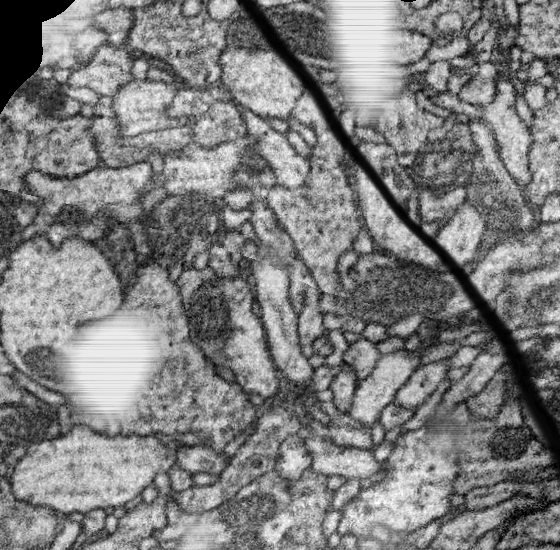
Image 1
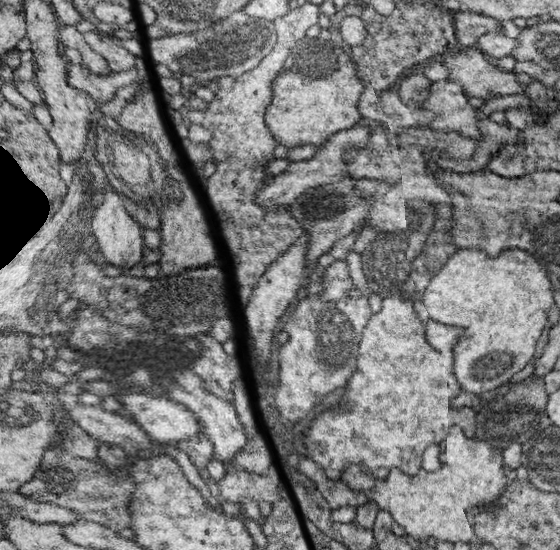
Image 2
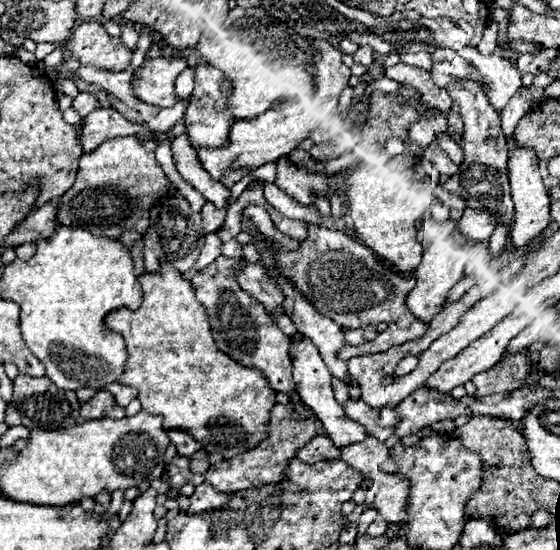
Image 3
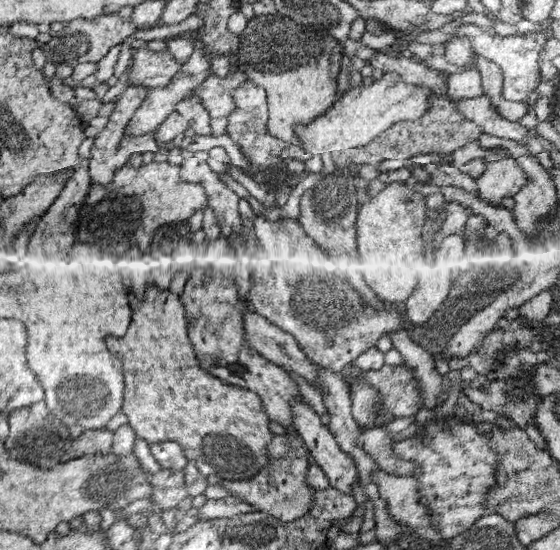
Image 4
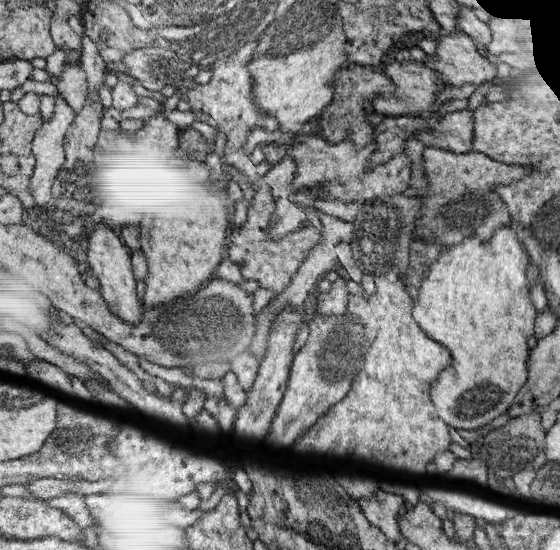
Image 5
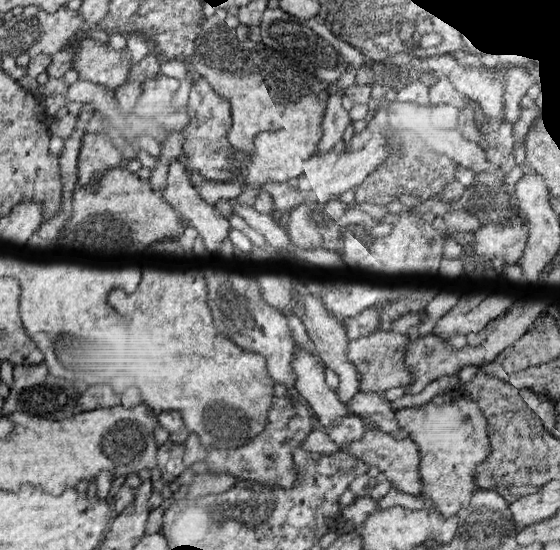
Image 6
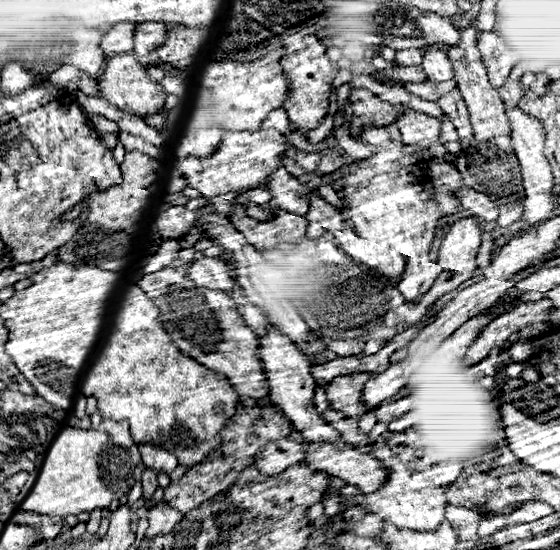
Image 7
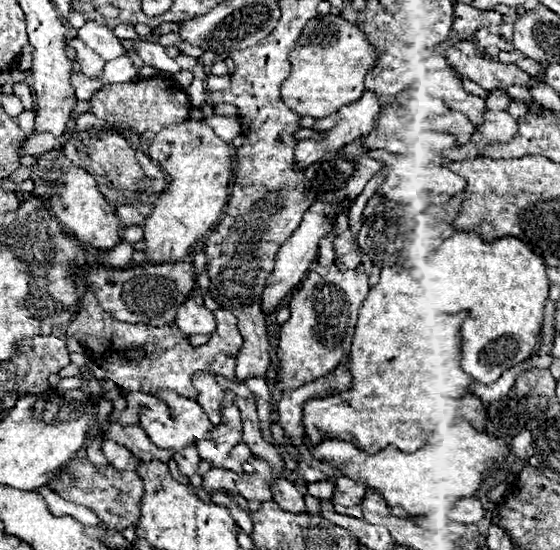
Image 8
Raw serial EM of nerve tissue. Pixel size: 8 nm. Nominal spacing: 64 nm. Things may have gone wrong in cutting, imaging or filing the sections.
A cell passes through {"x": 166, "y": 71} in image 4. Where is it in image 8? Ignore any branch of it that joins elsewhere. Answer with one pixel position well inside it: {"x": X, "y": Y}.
{"x": 493, "y": 74}

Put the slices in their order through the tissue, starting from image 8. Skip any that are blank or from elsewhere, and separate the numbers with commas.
8, 2, 1, 5, 7, 3, 6, 4

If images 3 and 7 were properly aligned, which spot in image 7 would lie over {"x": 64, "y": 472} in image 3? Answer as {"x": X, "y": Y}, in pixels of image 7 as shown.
{"x": 49, "y": 485}

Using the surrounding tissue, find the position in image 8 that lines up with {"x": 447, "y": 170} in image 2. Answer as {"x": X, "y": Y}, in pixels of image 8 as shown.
{"x": 435, "y": 155}

